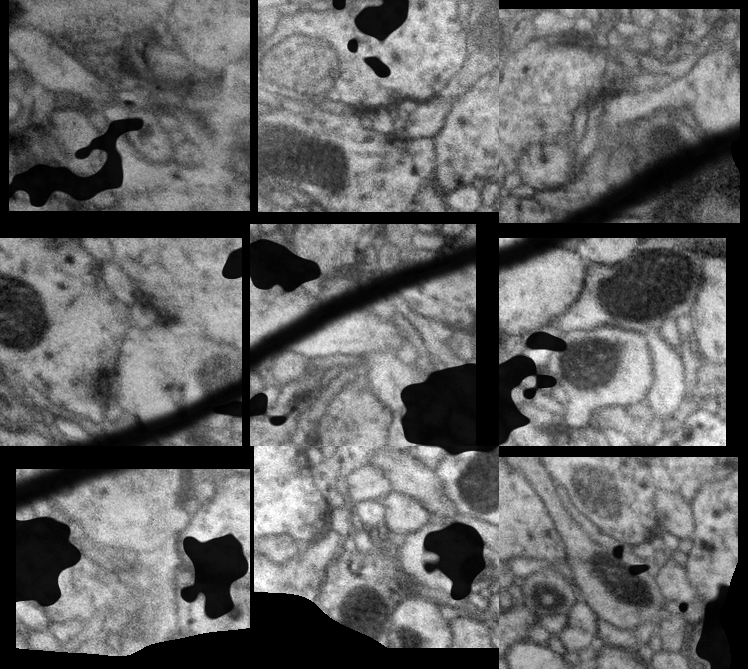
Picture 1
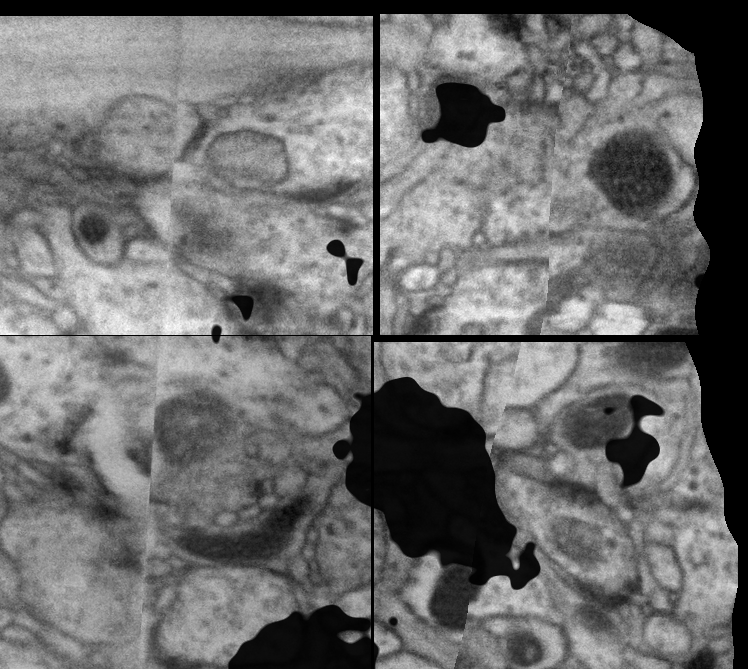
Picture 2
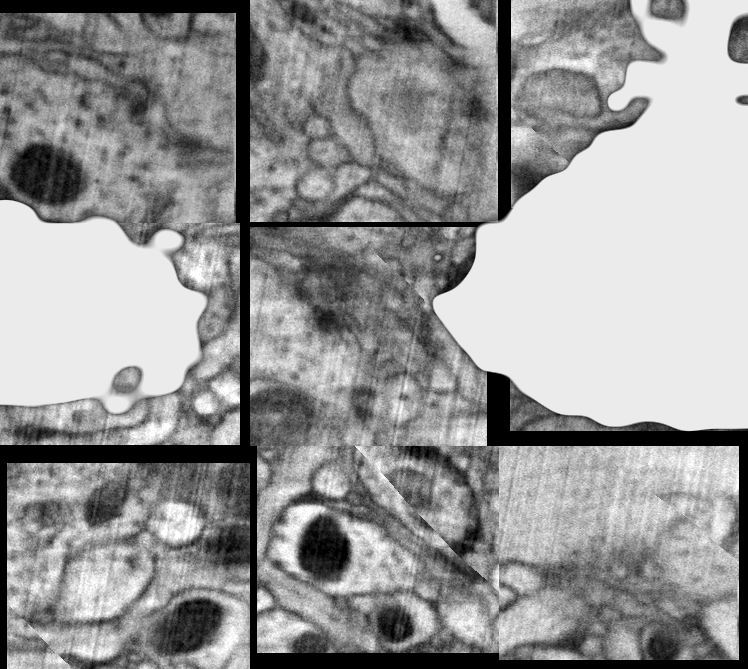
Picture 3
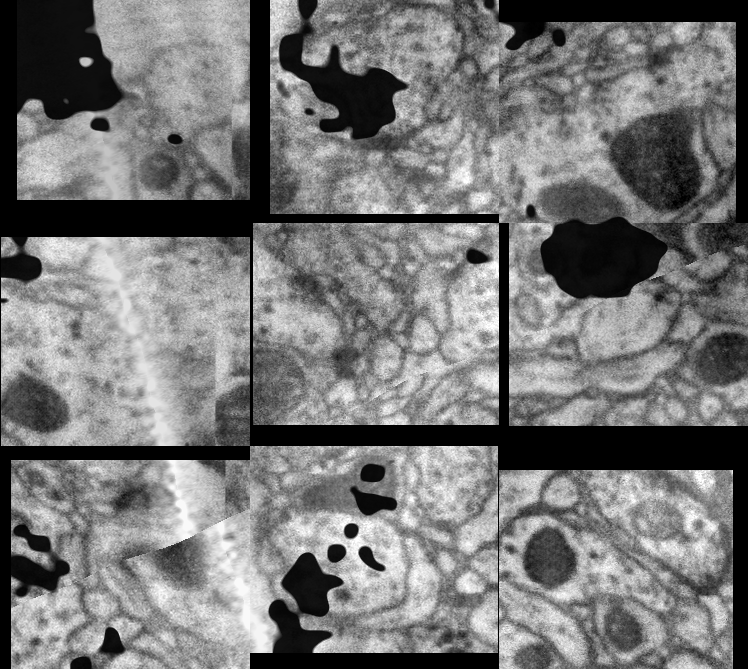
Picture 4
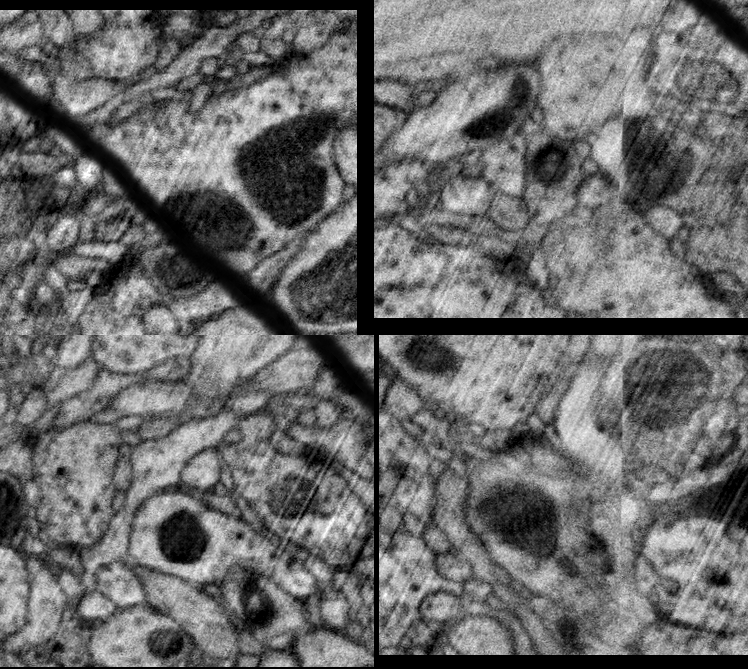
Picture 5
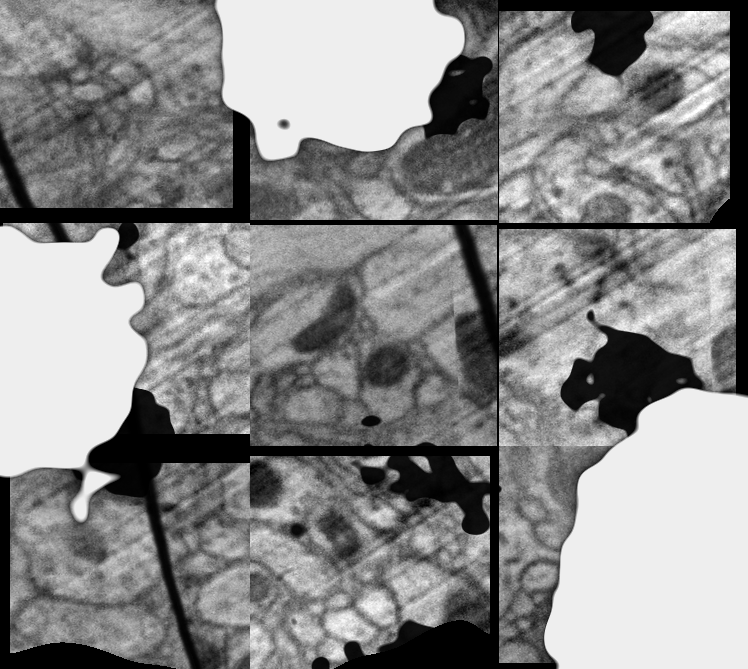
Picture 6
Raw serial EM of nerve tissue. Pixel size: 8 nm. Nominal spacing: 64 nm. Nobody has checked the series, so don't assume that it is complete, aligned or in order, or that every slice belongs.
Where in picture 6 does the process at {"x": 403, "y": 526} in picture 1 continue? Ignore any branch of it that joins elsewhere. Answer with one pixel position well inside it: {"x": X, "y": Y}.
{"x": 220, "y": 537}

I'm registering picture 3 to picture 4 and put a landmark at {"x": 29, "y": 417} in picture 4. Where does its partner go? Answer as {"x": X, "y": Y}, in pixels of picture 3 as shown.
{"x": 40, "y": 187}

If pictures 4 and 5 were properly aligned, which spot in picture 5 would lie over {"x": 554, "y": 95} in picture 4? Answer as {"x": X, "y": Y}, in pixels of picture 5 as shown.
{"x": 177, "y": 106}

